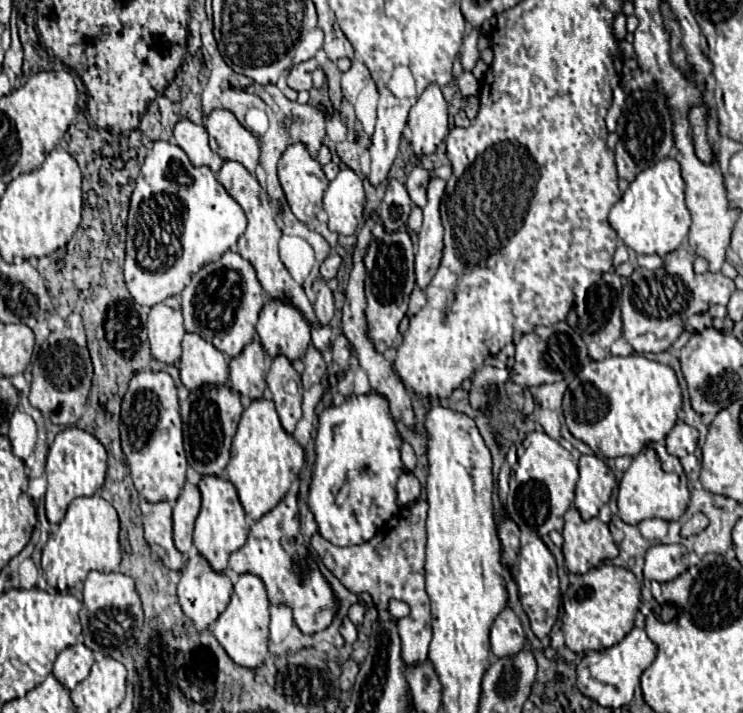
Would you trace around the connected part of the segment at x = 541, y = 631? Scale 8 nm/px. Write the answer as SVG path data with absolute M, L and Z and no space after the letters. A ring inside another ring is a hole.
M535 538L533 542L521 546L521 550L519 550L519 572L517 572L515 582L519 588L521 606L531 620L531 630L541 640L551 632L551 628L557 620L557 614L559 614L559 604L561 604L557 564L555 564L551 550L545 546L545 542L541 538Z

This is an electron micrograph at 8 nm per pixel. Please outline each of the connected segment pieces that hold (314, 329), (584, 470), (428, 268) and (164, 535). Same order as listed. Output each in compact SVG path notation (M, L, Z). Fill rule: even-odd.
M225 160L223 162L223 168L219 170L217 174L217 180L223 184L223 188L237 200L237 204L243 208L245 216L247 216L247 230L245 234L239 238L237 242L237 248L239 248L239 254L251 262L251 266L255 268L255 274L257 274L257 280L261 282L267 298L271 300L281 300L281 302L287 302L287 304L293 304L293 308L297 308L305 320L309 322L311 326L311 340L315 344L317 350L325 352L329 342L335 340L335 334L327 328L327 326L319 326L317 324L317 318L315 318L315 312L313 312L313 306L309 302L309 298L305 296L305 290L301 284L293 282L293 278L289 276L287 268L283 266L281 258L279 258L279 238L281 238L281 230L277 228L275 220L273 220L273 212L271 212L271 206L269 206L269 198L267 198L267 192L259 186L257 178L253 174L247 172L245 166L241 166L239 162L231 162L231 160Z
M597 456L579 458L579 479L575 488L575 508L583 520L599 514L599 508L609 502L615 486L613 472Z
M431 178L427 188L427 204L423 208L423 226L419 232L415 254L415 278L421 290L425 290L431 278L435 276L443 254L443 226L439 218L439 204L443 192L445 180Z
M141 502L143 512L143 526L145 526L145 540L149 542L151 550L161 558L161 562L171 570L183 570L185 560L183 554L173 544L173 520L171 520L171 506L167 502Z

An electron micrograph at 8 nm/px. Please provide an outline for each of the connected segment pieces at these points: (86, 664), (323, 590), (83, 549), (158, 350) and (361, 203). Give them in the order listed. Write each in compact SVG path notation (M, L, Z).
M75 644L63 650L55 664L53 664L53 676L69 690L73 690L81 680L89 676L93 664L93 652L85 644Z
M287 494L271 512L259 518L247 538L247 544L231 554L229 568L235 574L255 574L263 580L269 602L271 604L285 604L293 610L295 626L311 636L313 632L321 632L329 628L337 614L337 596L333 596L333 588L323 578L319 564L309 554L307 546L299 542L299 512L297 512L297 498Z
M99 494L89 498L75 498L61 524L49 534L49 542L43 548L43 572L49 578L51 588L71 590L77 582L83 582L91 570L113 572L121 562L119 546L119 518L115 508Z
M169 298L153 306L149 312L147 330L153 358L177 366L181 358L181 340L185 336L179 300Z
M343 168L339 170L337 178L329 182L325 196L323 196L323 204L325 204L325 212L329 216L329 230L337 232L337 234L355 234L357 226L365 220L365 190L363 190L363 180L351 170L351 168Z

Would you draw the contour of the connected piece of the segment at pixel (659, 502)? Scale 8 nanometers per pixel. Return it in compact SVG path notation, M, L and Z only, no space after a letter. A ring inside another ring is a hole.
M651 442L647 444L625 470L619 482L617 508L619 516L627 524L639 524L645 518L661 518L661 520L679 520L689 502L689 488L683 466L679 458L671 456L663 444Z

